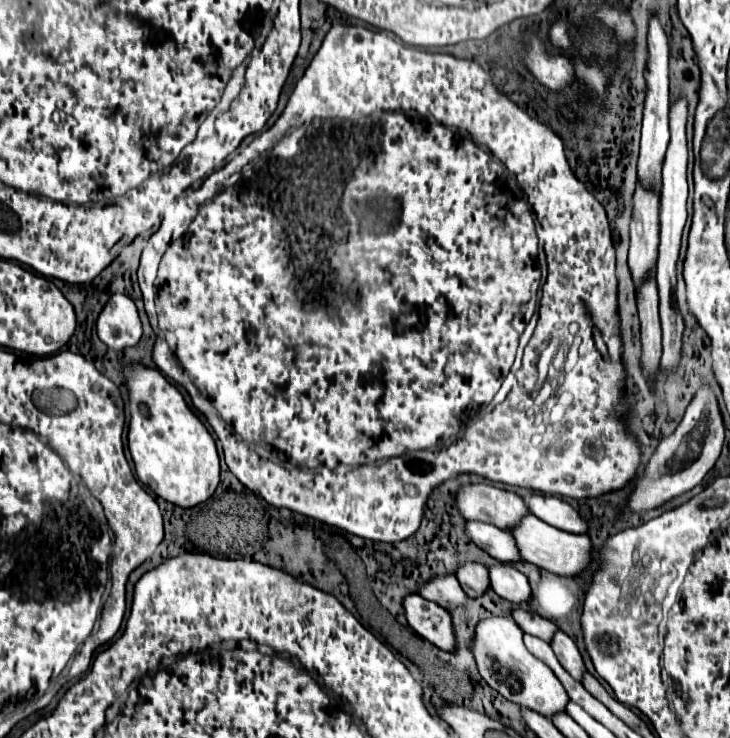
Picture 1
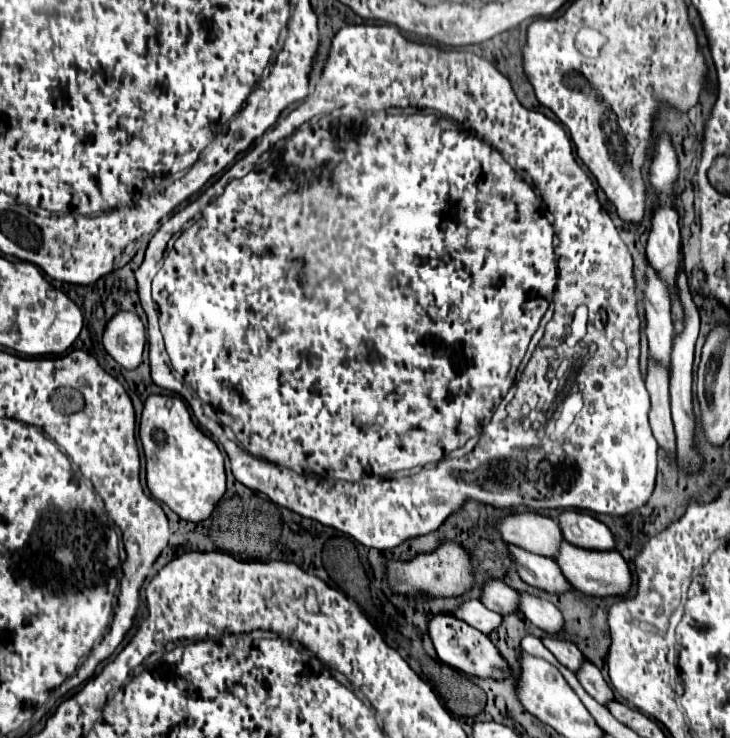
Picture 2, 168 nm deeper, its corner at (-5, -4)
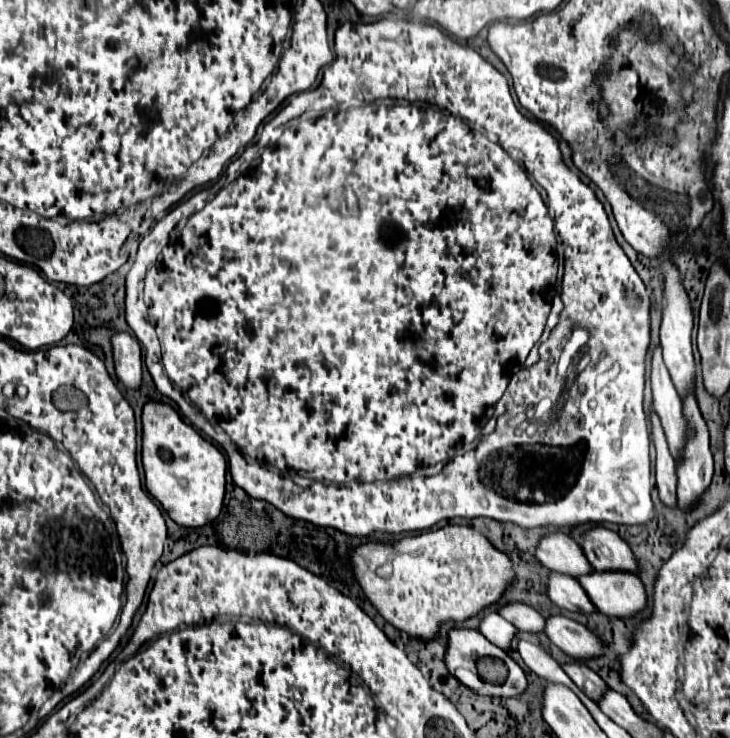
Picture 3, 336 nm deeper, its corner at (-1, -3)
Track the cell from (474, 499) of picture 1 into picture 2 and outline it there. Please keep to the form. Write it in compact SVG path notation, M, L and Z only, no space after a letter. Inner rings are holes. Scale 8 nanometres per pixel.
M537 512L509 514L499 520L499 534L507 544L523 546L527 552L557 558L563 532L559 524Z

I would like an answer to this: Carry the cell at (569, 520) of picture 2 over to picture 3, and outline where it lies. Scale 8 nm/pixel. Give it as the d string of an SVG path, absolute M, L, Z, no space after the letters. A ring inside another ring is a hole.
M591 527L587 531L583 531L579 535L579 545L587 557L587 561L591 563L591 567L595 571L631 571L635 573L635 559L631 559L631 549L627 547L627 543L611 529L605 529L605 527Z

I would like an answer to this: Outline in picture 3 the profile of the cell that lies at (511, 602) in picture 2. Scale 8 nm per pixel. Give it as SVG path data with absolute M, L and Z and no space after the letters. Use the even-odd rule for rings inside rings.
M511 601L511 603L505 603L503 607L499 607L497 611L499 611L501 617L505 617L507 621L511 621L521 631L531 631L531 633L543 631L545 617L539 615L533 607L529 607L525 603Z

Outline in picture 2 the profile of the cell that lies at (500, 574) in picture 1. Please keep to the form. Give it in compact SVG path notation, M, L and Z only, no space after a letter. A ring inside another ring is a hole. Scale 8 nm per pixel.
M519 594L521 598L521 612L527 620L531 620L537 628L541 628L543 632L555 636L565 628L565 620L563 614L559 612L559 608L555 604L551 604L545 598L539 596L531 596L531 594Z

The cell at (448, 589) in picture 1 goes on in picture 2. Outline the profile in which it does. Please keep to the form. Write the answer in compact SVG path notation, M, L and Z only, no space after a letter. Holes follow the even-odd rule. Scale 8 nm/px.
M469 600L465 602L455 616L459 616L461 620L465 620L469 626L481 630L483 634L491 634L495 628L499 628L499 624L503 622L503 616L499 616L497 612L487 610L479 600Z

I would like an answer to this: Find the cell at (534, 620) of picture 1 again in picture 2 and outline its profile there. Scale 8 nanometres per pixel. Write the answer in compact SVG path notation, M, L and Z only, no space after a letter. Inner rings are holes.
M543 636L541 638L545 648L553 652L553 656L563 664L567 666L571 672L579 672L579 664L583 664L585 656L579 652L579 648L567 640L559 640L559 638L553 638L553 636Z

